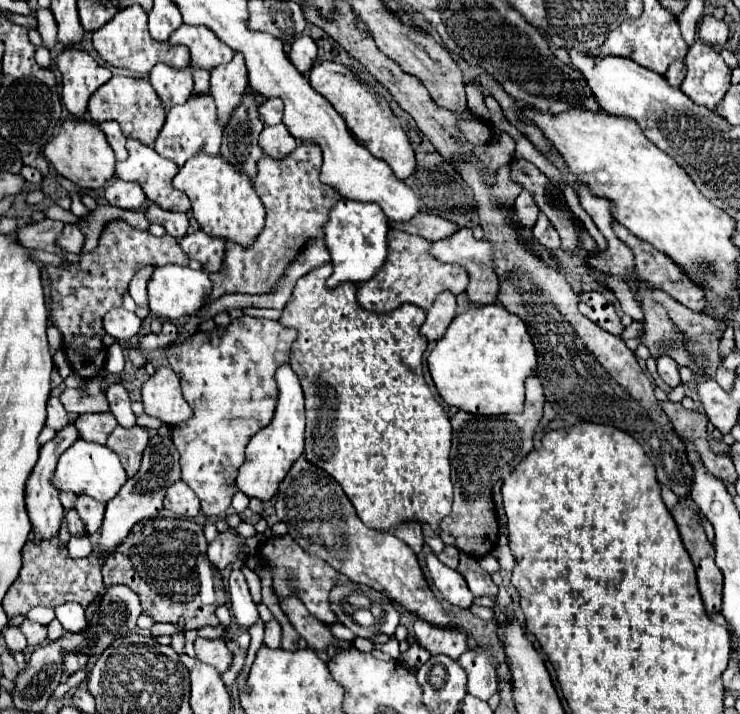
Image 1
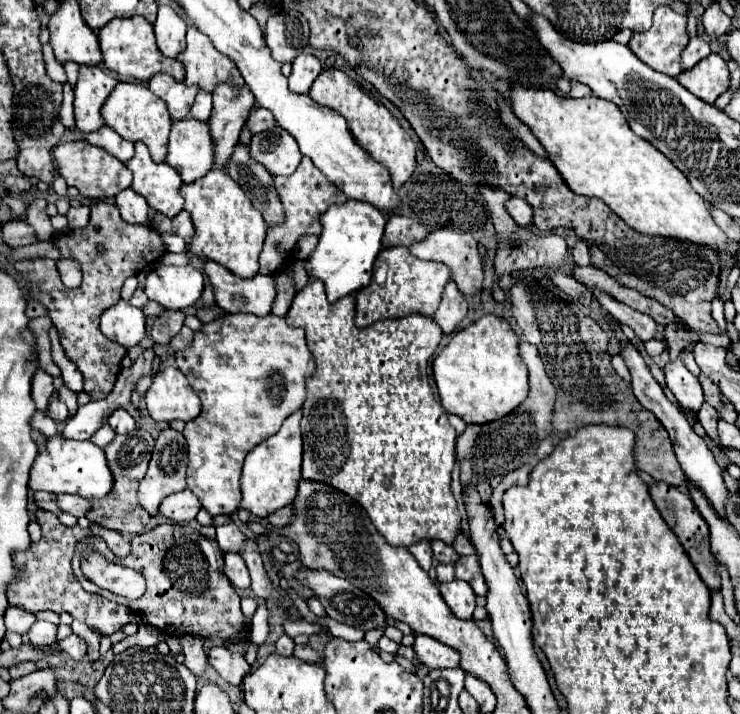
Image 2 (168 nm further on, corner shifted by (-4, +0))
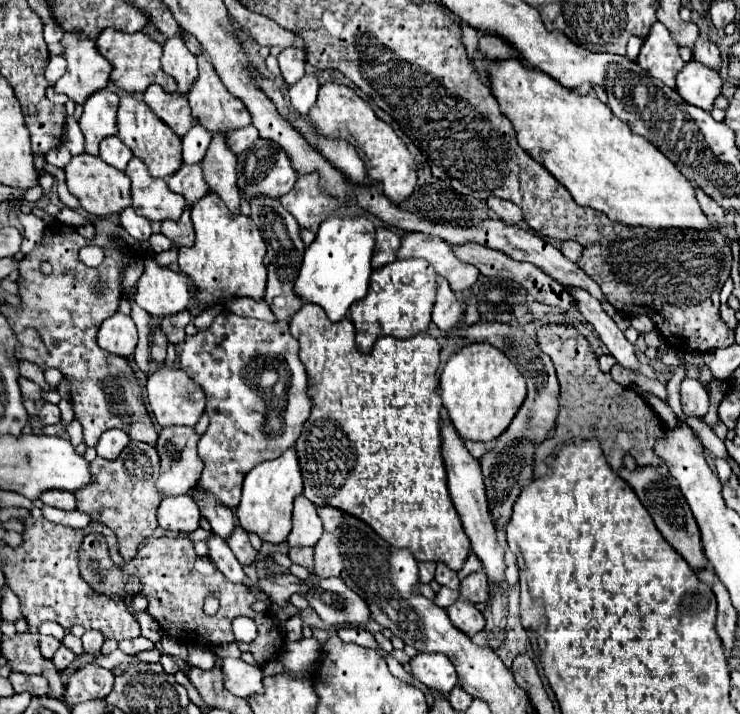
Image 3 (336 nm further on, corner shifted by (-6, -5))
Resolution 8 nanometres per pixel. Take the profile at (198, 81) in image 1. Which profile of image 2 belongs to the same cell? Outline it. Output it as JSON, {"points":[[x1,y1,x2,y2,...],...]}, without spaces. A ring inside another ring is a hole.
{"points":[[198,92,190,116,200,120,200,122,206,122,210,118,210,112,212,112,212,96,208,96,204,92]]}

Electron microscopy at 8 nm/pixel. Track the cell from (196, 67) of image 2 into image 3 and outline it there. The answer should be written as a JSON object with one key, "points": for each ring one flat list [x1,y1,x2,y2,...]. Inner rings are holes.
{"points":[[204,53,196,55,198,59,198,81,194,81,194,85,190,87,188,93,188,103,192,109,192,115,210,131,232,131,232,129,240,129,244,125,250,125,250,113,248,109,242,105,242,101,238,101,238,97,234,97,220,81,216,69,210,65,210,59]]}

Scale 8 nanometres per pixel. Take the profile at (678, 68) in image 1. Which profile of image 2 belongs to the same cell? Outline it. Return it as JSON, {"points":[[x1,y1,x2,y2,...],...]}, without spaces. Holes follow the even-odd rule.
{"points":[[700,36,692,38,692,40,688,42,688,46,684,48,684,52,682,52,682,68,684,68,684,70,692,68,692,66,698,64,702,58,706,58,710,52,712,52,712,50,710,50,710,46,708,46,708,42,706,42,704,38,700,38]]}

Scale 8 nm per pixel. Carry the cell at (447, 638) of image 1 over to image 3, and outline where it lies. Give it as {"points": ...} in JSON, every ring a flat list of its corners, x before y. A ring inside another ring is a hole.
{"points":[[418,653,410,661,414,677,430,689,450,693,456,685,456,669,444,653]]}

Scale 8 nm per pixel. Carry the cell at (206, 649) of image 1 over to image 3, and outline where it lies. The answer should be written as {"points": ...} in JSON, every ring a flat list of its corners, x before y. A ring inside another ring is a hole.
{"points":[[222,659,224,685,230,693,238,697,250,697,252,693,262,693,262,669,248,665,242,659]]}

